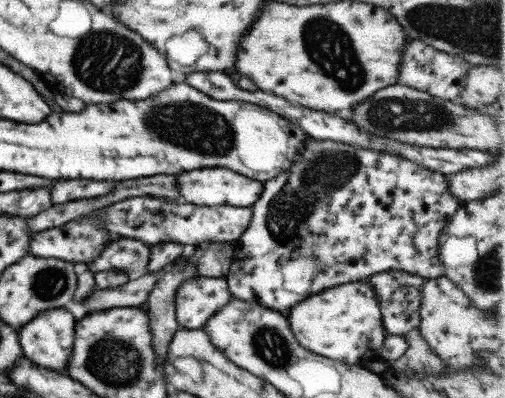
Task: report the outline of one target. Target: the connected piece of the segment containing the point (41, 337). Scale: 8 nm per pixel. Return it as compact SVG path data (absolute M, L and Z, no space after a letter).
M64 307L46 309L44 312L38 313L17 331L22 355L25 355L35 365L63 373L72 350L74 325L73 316Z

